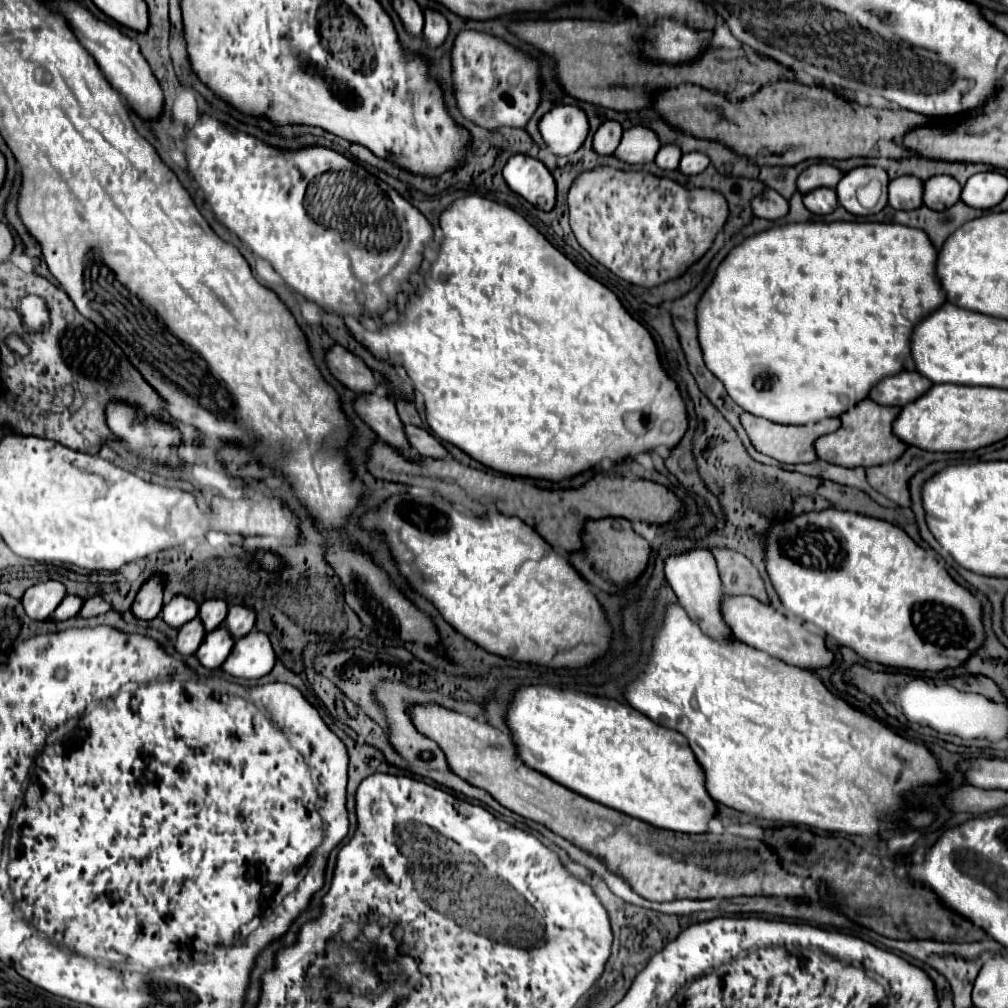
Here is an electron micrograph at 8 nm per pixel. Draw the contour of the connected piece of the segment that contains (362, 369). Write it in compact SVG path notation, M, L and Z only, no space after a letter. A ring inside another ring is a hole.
M334 345L326 355L328 367L332 375L342 381L346 387L350 387L356 393L374 393L378 387L378 381L374 377L374 371L366 367L366 363L344 349L342 345Z

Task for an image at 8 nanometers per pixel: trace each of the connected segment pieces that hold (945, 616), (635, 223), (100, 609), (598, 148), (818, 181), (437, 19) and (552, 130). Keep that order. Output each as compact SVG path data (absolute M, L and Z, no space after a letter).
M822 511L822 513L806 513L788 521L778 521L772 525L766 541L766 569L772 579L772 585L782 599L784 607L790 609L796 617L814 623L816 627L824 629L830 637L834 637L840 645L854 649L860 657L886 665L886 667L898 667L898 669L912 669L912 671L932 671L940 673L944 669L956 669L958 665L966 663L982 645L984 645L984 623L982 623L982 603L980 597L972 595L966 587L958 585L948 571L936 561L932 553L916 545L900 527L880 521L880 519L870 519L862 517L858 513L846 513L846 511Z
M596 167L580 173L570 191L570 227L578 243L620 279L658 287L688 271L714 243L728 219L728 201L714 189L686 189L646 171Z
M90 597L90 599L86 599L84 607L80 609L80 617L96 617L96 615L108 613L110 607L112 605L104 597Z
M606 121L598 127L594 135L594 151L602 155L612 155L620 143L622 125L618 121Z
M828 163L810 165L798 177L798 189L800 189L800 193L808 193L818 187L832 187L834 189L842 177L844 177L844 173L838 167L832 167Z
M426 9L424 11L424 17L426 17L426 23L424 23L424 37L430 45L440 45L446 35L448 35L448 21L446 17L440 13L440 11L434 11L434 9Z
M558 105L540 121L540 133L556 155L570 155L578 151L588 135L588 129L588 117L576 105Z

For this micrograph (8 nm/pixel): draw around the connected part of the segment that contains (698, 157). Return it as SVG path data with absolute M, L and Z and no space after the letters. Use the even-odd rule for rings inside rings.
M692 151L692 153L682 155L680 171L686 173L686 175L696 175L696 173L702 173L702 171L708 167L708 163L710 163L708 155L698 153L698 151Z

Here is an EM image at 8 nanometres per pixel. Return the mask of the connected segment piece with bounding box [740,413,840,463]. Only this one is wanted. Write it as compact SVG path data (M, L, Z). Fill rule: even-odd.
M742 413L740 419L742 419L742 425L744 425L752 445L758 451L762 451L764 455L770 455L782 463L812 463L812 461L816 461L818 455L814 449L814 441L840 427L840 419L826 419L826 421L808 423L808 425L778 425L778 423L772 423L768 419L756 417L752 413Z

